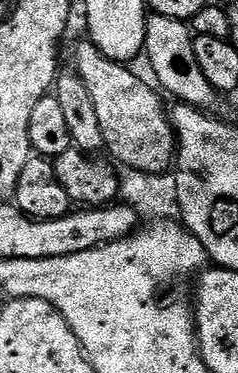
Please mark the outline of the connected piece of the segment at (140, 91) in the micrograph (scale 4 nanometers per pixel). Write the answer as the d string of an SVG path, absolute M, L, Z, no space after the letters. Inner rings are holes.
M90 41L83 42L76 47L74 70L86 81L86 89L90 89L107 154L123 168L158 175L167 172L175 164L178 140L169 112L166 107L164 111L160 100L161 92L151 82L143 83L125 64L106 57Z

